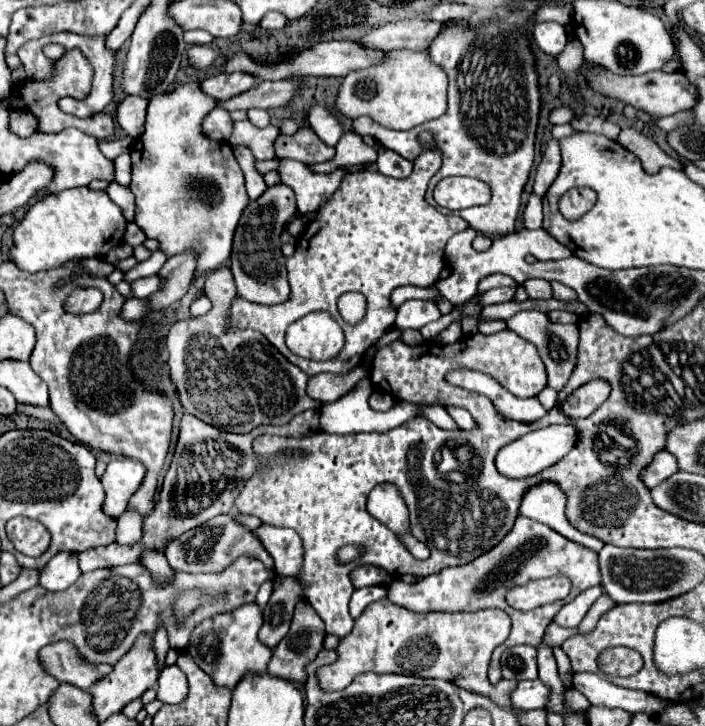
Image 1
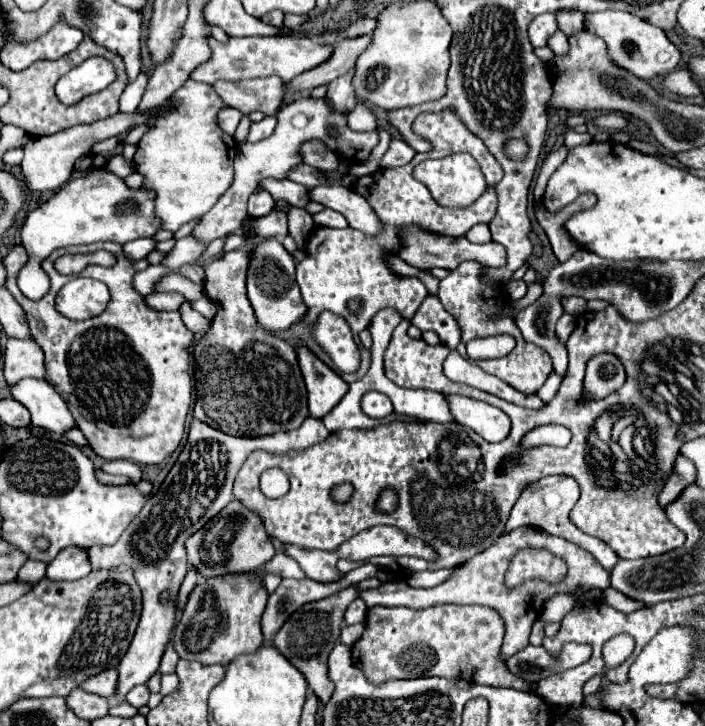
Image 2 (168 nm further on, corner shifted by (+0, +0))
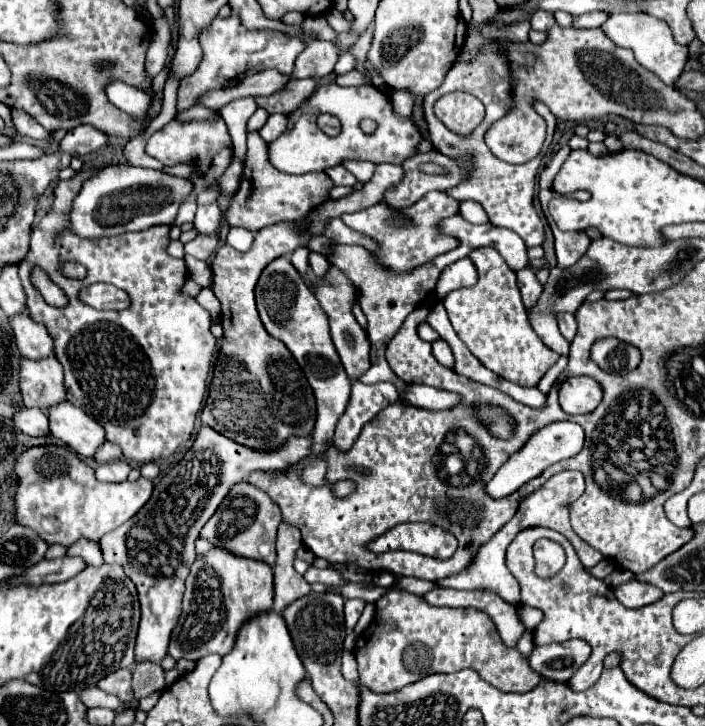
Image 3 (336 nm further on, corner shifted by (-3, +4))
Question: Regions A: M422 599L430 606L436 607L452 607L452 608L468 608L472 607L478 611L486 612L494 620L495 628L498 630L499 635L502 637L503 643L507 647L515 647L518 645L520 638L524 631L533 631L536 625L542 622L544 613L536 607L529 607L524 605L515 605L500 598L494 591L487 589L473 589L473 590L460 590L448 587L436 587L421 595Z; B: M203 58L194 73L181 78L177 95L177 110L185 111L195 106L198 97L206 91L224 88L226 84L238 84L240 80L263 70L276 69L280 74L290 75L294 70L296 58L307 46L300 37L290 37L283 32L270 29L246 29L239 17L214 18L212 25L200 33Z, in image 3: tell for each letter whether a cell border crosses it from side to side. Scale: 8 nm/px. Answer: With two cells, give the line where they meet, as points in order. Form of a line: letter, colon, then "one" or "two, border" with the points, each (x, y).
A: two, border (519, 605), (519, 618), (526, 630)
B: one

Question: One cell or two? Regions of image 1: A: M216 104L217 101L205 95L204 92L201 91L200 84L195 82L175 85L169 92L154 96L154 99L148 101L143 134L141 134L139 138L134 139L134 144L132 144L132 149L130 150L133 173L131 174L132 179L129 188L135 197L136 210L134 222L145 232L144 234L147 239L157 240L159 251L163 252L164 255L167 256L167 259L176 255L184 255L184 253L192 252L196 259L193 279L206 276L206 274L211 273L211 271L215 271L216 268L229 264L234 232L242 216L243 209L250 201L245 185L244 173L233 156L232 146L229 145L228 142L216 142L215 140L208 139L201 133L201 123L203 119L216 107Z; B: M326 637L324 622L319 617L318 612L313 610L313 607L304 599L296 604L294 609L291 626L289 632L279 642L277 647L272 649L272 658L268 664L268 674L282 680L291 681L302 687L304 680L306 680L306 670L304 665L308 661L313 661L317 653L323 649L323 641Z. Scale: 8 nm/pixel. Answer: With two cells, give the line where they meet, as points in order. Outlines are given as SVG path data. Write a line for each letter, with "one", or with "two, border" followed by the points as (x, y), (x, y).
A: one
B: one

